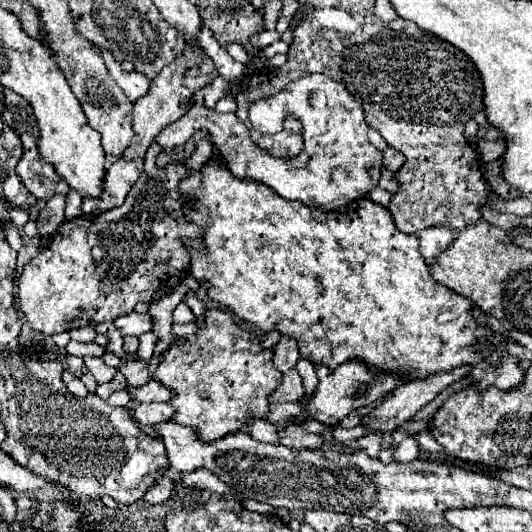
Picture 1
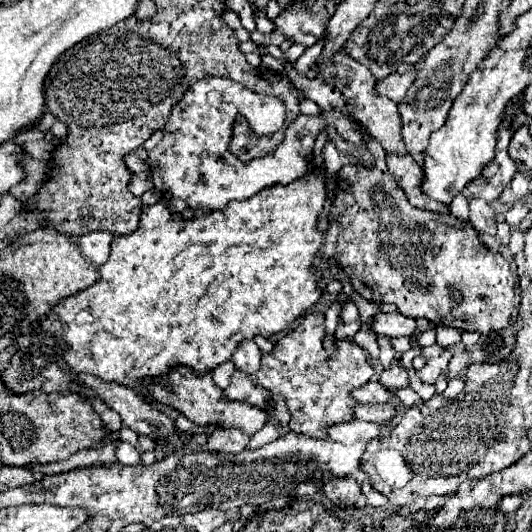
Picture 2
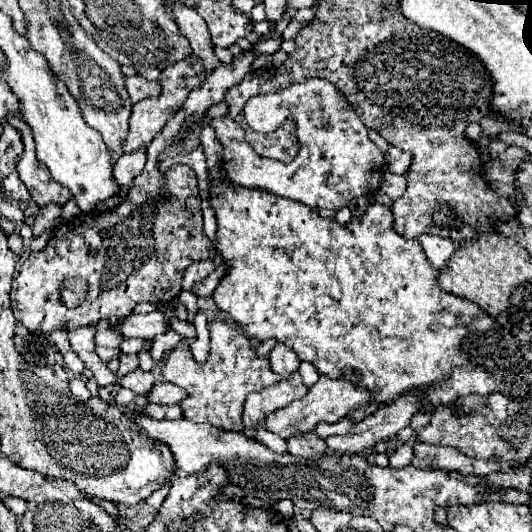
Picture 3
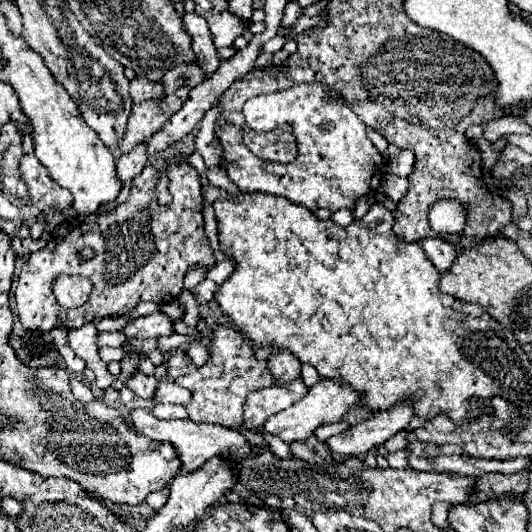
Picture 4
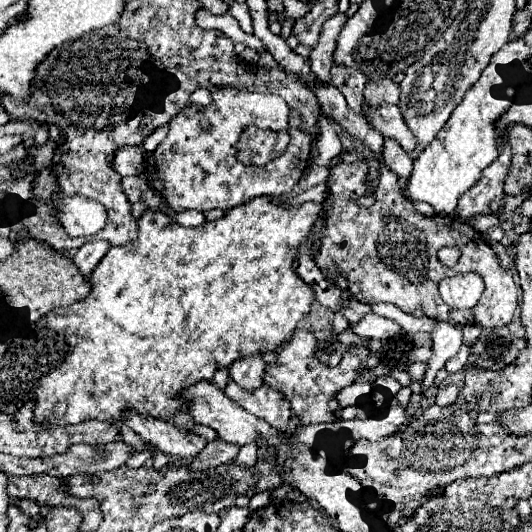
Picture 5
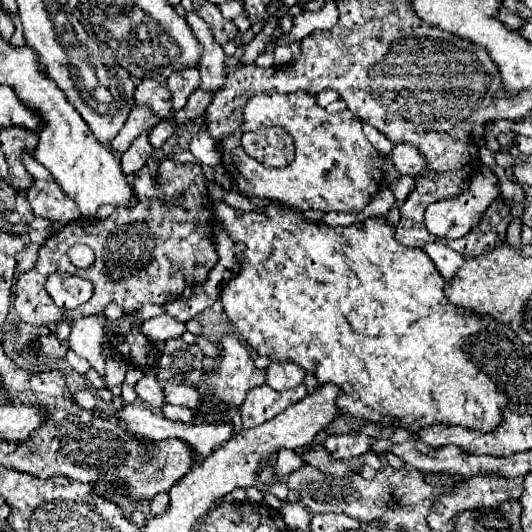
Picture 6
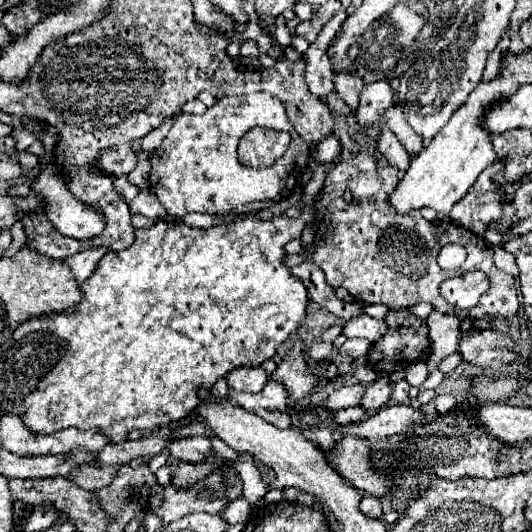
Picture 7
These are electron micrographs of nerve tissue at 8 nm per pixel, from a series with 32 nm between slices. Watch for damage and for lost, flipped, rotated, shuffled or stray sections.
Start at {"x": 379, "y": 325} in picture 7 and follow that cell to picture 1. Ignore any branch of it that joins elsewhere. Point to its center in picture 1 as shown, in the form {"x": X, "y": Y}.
{"x": 134, "y": 324}

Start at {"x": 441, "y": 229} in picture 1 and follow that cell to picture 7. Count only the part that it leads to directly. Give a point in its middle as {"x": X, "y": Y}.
{"x": 83, "y": 263}

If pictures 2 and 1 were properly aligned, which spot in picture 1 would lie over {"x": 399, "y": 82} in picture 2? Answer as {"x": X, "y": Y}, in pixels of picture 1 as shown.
{"x": 132, "y": 82}

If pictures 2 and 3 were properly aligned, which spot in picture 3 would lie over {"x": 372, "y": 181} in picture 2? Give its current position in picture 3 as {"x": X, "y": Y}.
{"x": 159, "y": 181}

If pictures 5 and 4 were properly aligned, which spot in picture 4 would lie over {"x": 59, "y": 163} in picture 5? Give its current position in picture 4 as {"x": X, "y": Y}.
{"x": 472, "y": 163}

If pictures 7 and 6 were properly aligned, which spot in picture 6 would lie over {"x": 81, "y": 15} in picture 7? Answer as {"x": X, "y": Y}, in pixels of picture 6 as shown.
{"x": 450, "y": 15}

